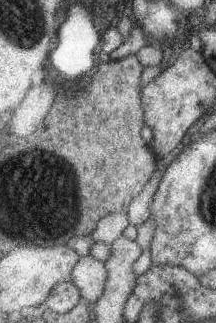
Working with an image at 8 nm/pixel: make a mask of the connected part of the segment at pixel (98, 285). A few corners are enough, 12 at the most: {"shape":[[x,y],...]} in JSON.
{"shape":[[81,257],[72,281],[95,304],[108,281],[105,260]]}

